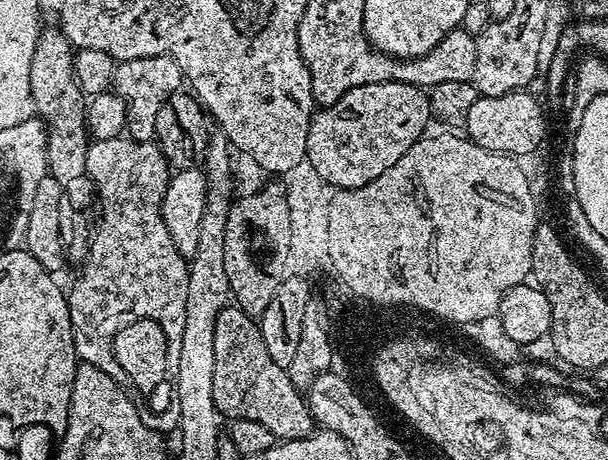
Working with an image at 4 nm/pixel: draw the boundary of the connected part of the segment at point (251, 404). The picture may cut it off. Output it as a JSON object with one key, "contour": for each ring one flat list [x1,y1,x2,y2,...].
{"contour":[[226,306,215,321,214,404,222,417,259,422,281,442,302,440,315,431,302,389,296,388,288,371,275,366,267,354,260,323,236,306]]}

